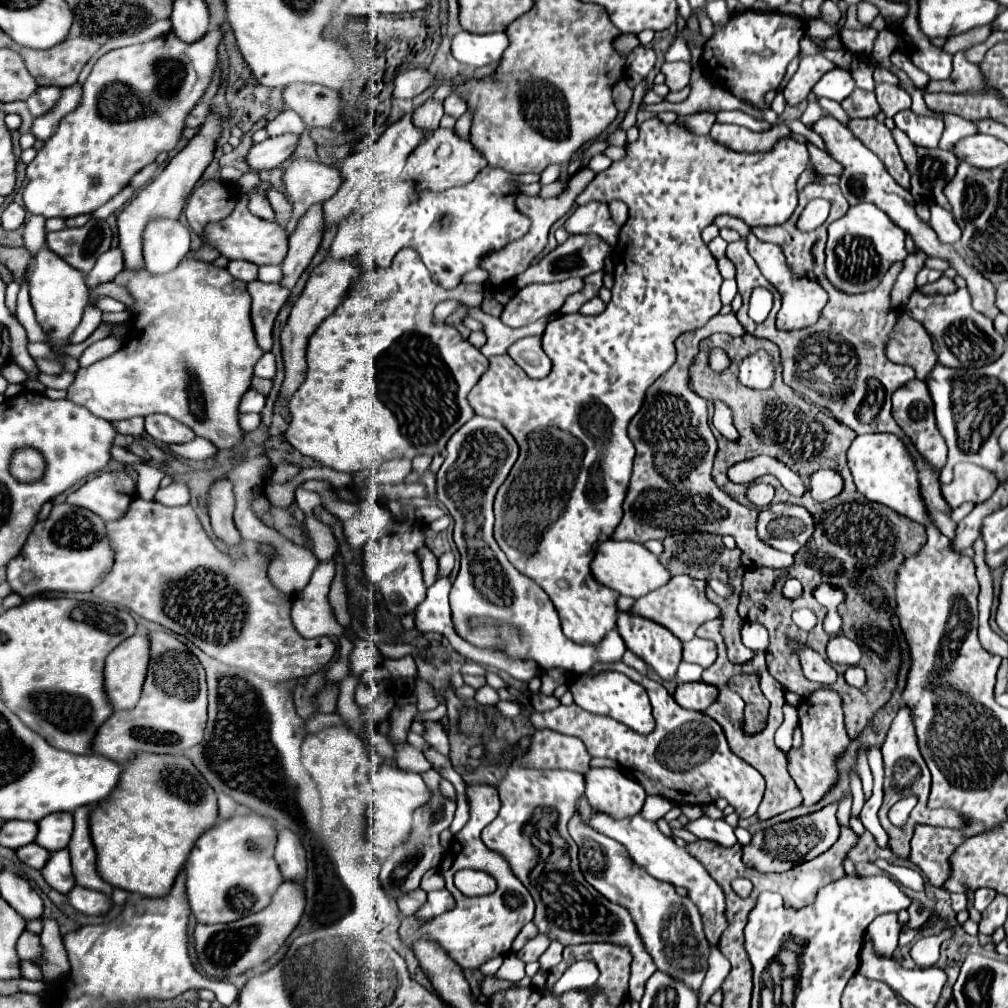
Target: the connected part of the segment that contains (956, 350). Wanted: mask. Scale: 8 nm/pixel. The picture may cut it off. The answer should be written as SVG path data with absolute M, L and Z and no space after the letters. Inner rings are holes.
M916 288L910 296L910 302L906 304L906 310L910 312L910 316L914 316L914 320L922 322L922 326L928 330L928 334L934 338L934 342L938 344L938 362L946 368L980 368L986 364L992 364L994 360L998 360L1004 352L1004 338L996 332L994 324L990 318L982 316L980 312L976 312L972 308L972 300L970 300L970 292L966 288L958 288L956 292L942 296L942 294L920 294L920 290Z

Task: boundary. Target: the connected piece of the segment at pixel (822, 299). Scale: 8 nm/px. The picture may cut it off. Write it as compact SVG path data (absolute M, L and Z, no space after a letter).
M748 234L746 236L746 248L750 252L750 256L756 260L758 268L762 270L764 278L768 278L768 282L780 292L782 296L782 308L776 316L776 328L780 330L800 330L800 328L808 328L812 324L818 322L818 316L822 312L822 308L826 306L828 302L828 294L826 290L812 278L812 276L806 276L804 280L790 274L788 266L786 266L786 258L780 250L780 246L776 244L768 244L768 242L760 242L756 236Z

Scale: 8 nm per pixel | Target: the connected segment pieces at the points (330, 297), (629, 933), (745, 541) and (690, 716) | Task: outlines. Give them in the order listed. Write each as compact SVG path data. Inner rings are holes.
M330 260L330 262L322 262L320 266L316 266L312 270L304 292L296 300L296 304L290 312L290 318L288 318L282 334L280 334L282 358L284 358L284 368L286 368L286 378L284 378L282 388L280 388L280 404L284 408L288 408L290 396L306 380L306 372L308 372L306 346L308 346L310 334L314 334L314 330L320 326L320 322L326 320L326 316L330 316L334 312L334 308L350 294L350 288L358 280L358 276L360 276L360 268L356 264L352 264L352 260Z
M530 736L518 742L518 754L498 786L502 808L494 822L482 830L482 840L488 848L500 852L512 866L518 880L530 890L536 902L534 922L540 932L546 932L562 946L586 942L612 942L630 948L632 976L630 998L640 1000L646 980L656 972L652 956L642 948L638 930L630 912L606 900L592 888L578 864L578 846L570 838L566 824L576 810L578 796L584 794L584 776L570 770L536 770L520 766L520 756L530 748Z
M716 314L706 326L684 332L676 340L678 360L662 374L646 394L640 412L630 422L630 440L636 446L634 472L624 500L624 518L614 532L614 540L664 540L680 532L714 532L732 534L736 546L742 550L746 568L788 568L794 564L792 554L782 554L766 546L756 534L758 510L738 504L722 492L712 478L712 462L716 456L716 438L708 426L708 400L694 394L690 388L690 364L698 354L698 344L710 334L724 332L730 336L744 336L742 324L734 314Z
M624 662L594 666L594 674L606 670L622 672L630 680L646 688L652 704L652 714L656 718L656 730L650 736L638 736L622 722L608 716L586 712L575 703L569 706L561 704L556 710L542 714L534 712L530 716L534 728L536 730L550 728L560 734L570 734L580 738L592 756L612 758L630 774L634 774L634 778L644 786L648 794L664 796L676 804L698 804L698 806L710 804L718 798L726 798L740 818L750 818L756 814L764 794L764 778L762 774L758 774L758 770L750 768L750 764L746 764L730 750L726 736L716 720L712 720L704 712L680 708L662 684L648 680L646 676L638 674L634 668L626 666Z

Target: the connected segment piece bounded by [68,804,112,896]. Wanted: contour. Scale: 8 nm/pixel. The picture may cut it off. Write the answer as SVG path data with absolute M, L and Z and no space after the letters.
M96 804L74 810L74 834L68 844L68 850L70 850L70 858L72 858L76 884L110 896L112 886L108 882L104 882L96 870L96 850L94 850L94 844L90 838L90 828L88 828L88 818L94 808L96 808Z

